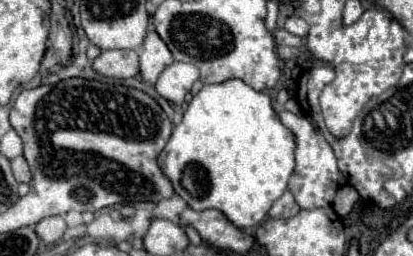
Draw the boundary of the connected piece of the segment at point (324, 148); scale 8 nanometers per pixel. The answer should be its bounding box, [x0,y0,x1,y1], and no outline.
[278,111,340,209]

